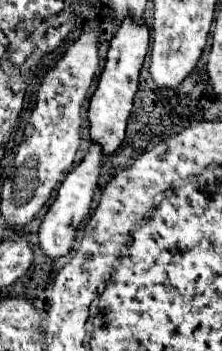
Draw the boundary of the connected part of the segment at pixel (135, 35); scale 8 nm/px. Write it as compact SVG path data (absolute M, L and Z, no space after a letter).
M126 17L120 23L118 33L110 41L108 57L104 71L100 75L98 89L90 101L88 109L88 119L90 119L90 137L92 141L100 143L104 153L110 155L114 153L126 133L126 119L130 117L132 105L134 105L134 95L138 91L138 77L140 77L140 67L144 63L144 57L150 47L150 31L144 21L134 21L134 17Z

